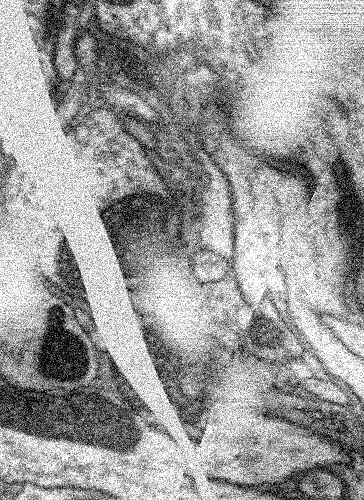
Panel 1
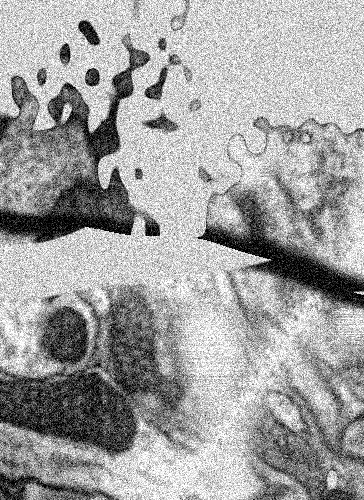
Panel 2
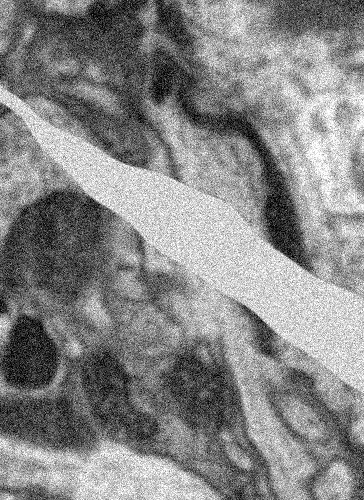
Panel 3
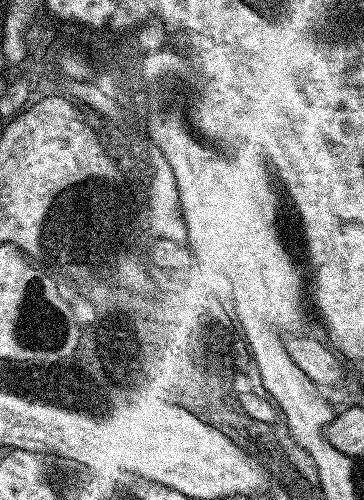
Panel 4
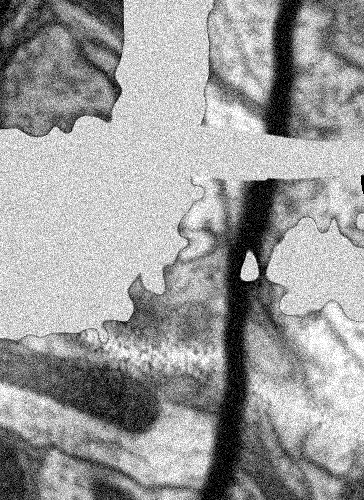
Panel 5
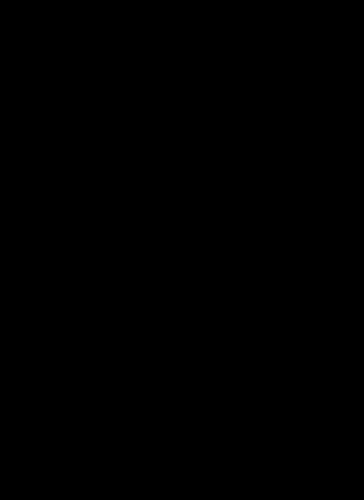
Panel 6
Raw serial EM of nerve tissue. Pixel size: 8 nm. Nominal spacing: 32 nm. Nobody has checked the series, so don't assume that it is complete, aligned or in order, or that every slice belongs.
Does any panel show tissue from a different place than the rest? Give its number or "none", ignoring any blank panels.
none

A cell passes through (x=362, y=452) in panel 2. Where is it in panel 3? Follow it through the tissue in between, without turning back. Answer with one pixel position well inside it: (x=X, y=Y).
(x=334, y=488)

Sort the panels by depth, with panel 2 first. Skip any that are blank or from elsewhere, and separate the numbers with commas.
2, 5, 1, 4, 3

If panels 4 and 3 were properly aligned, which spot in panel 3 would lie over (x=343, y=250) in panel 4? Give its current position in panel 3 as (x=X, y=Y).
(x=332, y=243)

